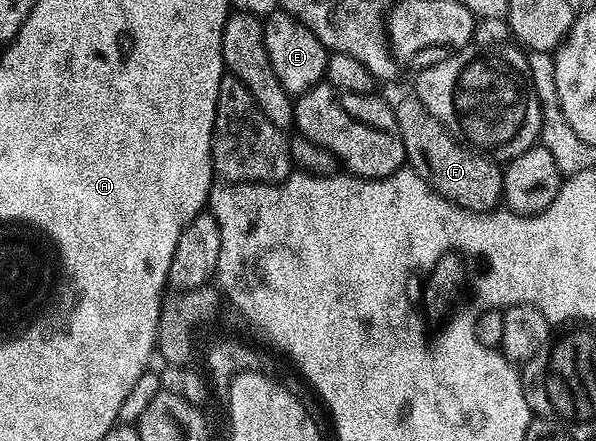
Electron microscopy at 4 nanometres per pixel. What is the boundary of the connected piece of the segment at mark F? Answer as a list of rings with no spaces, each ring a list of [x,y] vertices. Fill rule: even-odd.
[[[409,94],[406,100],[396,101],[395,111],[408,167],[418,172],[443,198],[472,212],[492,212],[502,203],[503,172],[494,161],[450,136],[416,95]]]

